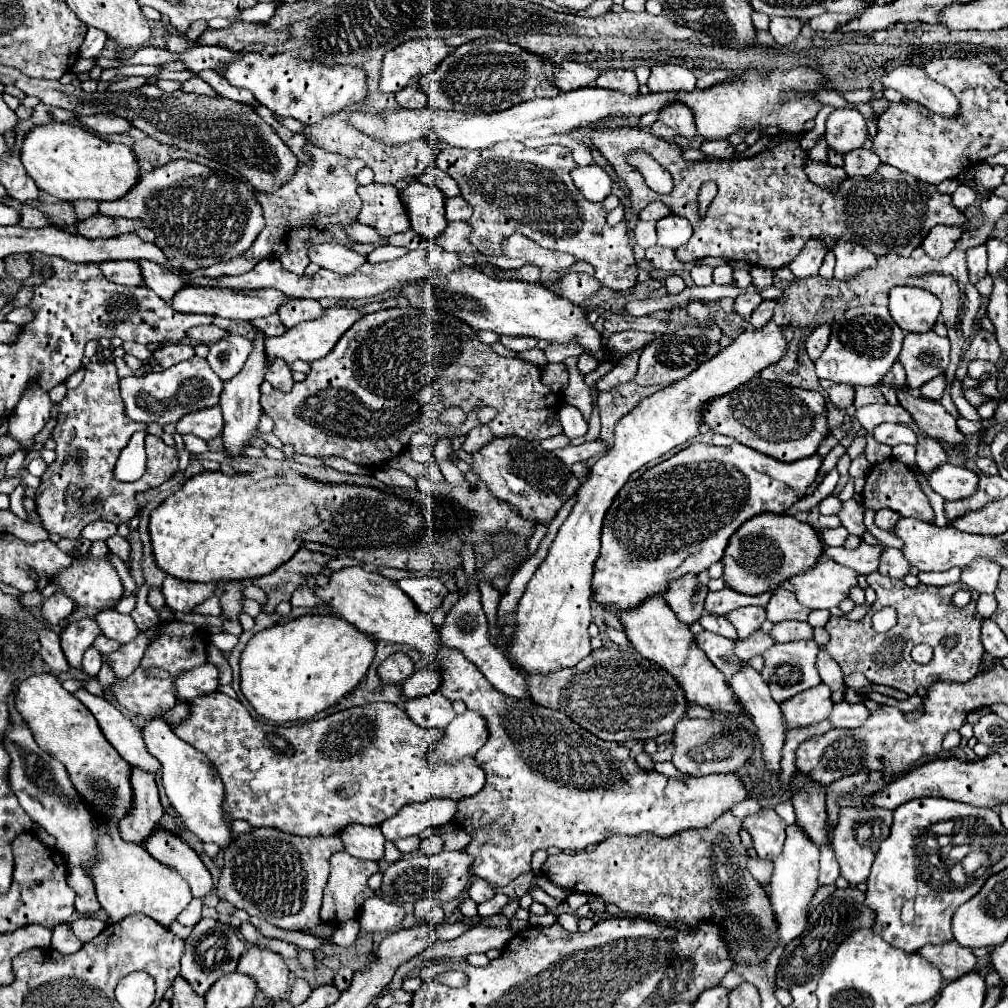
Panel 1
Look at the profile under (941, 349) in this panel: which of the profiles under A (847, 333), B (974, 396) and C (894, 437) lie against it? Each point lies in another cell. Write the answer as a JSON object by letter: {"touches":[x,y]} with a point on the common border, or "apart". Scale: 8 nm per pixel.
{"A":{"touches":[901,346]},"B":"apart","C":"apart"}

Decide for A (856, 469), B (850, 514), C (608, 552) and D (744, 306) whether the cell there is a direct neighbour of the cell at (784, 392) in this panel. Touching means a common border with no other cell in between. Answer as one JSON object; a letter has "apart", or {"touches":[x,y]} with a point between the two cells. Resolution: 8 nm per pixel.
{"A":"apart","B":"apart","C":{"touches":[773,456]},"D":"apart"}

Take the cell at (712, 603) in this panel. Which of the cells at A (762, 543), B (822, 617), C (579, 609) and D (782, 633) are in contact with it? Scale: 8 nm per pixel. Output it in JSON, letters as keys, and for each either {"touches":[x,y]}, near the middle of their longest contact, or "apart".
{"A":{"touches":[746,593]},"B":"apart","C":"apart","D":"apart"}

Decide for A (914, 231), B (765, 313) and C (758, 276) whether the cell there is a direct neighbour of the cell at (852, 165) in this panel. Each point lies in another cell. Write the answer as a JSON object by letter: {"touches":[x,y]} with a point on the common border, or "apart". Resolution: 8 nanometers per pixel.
{"A":{"touches":[865,176]},"B":"apart","C":"apart"}

